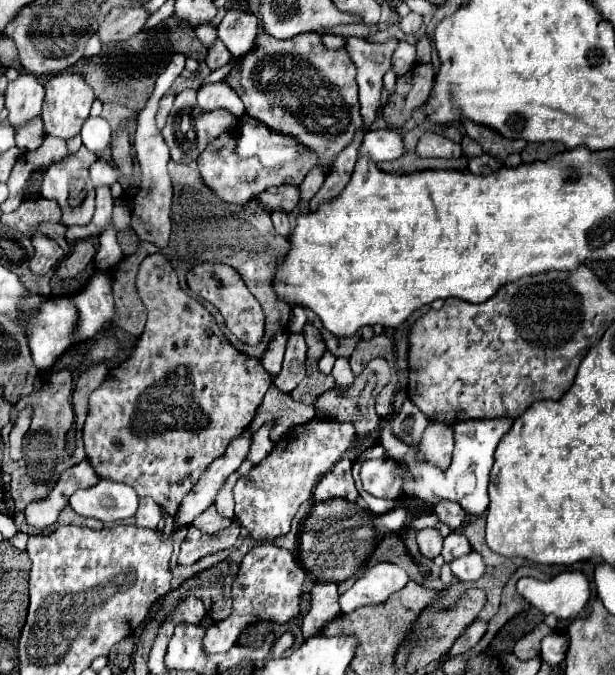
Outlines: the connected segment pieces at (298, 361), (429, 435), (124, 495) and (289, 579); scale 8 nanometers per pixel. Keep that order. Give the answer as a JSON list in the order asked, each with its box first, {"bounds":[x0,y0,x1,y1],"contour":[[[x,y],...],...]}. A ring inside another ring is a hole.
[{"bounds":[274,333,306,393],"contour":[[[290,333],[284,365],[280,375],[274,379],[276,387],[284,393],[290,393],[306,377],[306,343],[302,333]]]},{"bounds":[418,423,454,469],"contour":[[[430,423],[424,431],[422,441],[418,443],[418,453],[430,465],[438,469],[448,469],[454,449],[454,433],[446,423]]]},{"bounds":[70,479,138,523],"contour":[[[100,479],[94,487],[78,489],[70,497],[70,507],[84,517],[116,523],[136,513],[138,495],[130,485]]]},{"bounds":[204,543,306,653],"contour":[[[258,543],[256,547],[252,547],[244,555],[244,559],[240,563],[240,571],[232,585],[234,607],[232,607],[230,617],[224,621],[218,621],[206,629],[206,639],[204,639],[206,651],[208,653],[228,651],[236,643],[240,631],[250,623],[266,621],[266,619],[286,623],[288,619],[292,619],[298,613],[304,577],[306,577],[306,571],[302,569],[298,559],[288,549],[276,547],[272,543]]]}]

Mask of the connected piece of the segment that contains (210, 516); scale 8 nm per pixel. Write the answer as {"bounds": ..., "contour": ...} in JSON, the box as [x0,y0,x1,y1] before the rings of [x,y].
{"bounds":[192,505,232,535],"contour":[[[210,505],[210,507],[200,515],[200,517],[196,517],[196,521],[194,521],[192,525],[194,525],[194,527],[198,527],[200,531],[208,533],[208,535],[214,535],[214,533],[218,533],[218,531],[226,529],[230,523],[232,523],[230,519],[224,519],[222,515],[218,515],[216,507],[214,507],[214,505]]]}

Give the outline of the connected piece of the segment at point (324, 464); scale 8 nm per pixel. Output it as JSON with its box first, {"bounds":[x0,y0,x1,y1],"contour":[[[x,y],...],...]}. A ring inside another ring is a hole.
{"bounds":[234,419,356,541],"contour":[[[312,419],[306,425],[298,425],[294,433],[286,433],[264,461],[254,465],[246,477],[238,479],[234,487],[236,519],[256,541],[272,541],[274,537],[286,535],[298,507],[312,499],[318,481],[344,457],[354,437],[356,433],[350,423],[328,419]]]}

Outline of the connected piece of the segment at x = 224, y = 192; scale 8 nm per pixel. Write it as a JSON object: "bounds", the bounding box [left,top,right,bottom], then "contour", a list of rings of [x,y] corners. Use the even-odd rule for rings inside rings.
{"bounds":[196,131,274,207],"contour":[[[236,131],[220,135],[214,143],[210,143],[204,153],[200,153],[200,157],[196,159],[200,175],[206,183],[206,187],[224,203],[232,203],[238,207],[244,207],[246,201],[254,199],[258,193],[266,191],[272,187],[274,183],[274,171],[264,169],[256,159],[250,161],[240,161],[232,151],[234,151],[234,141],[236,141]],[[222,149],[222,151],[216,151]]]}

